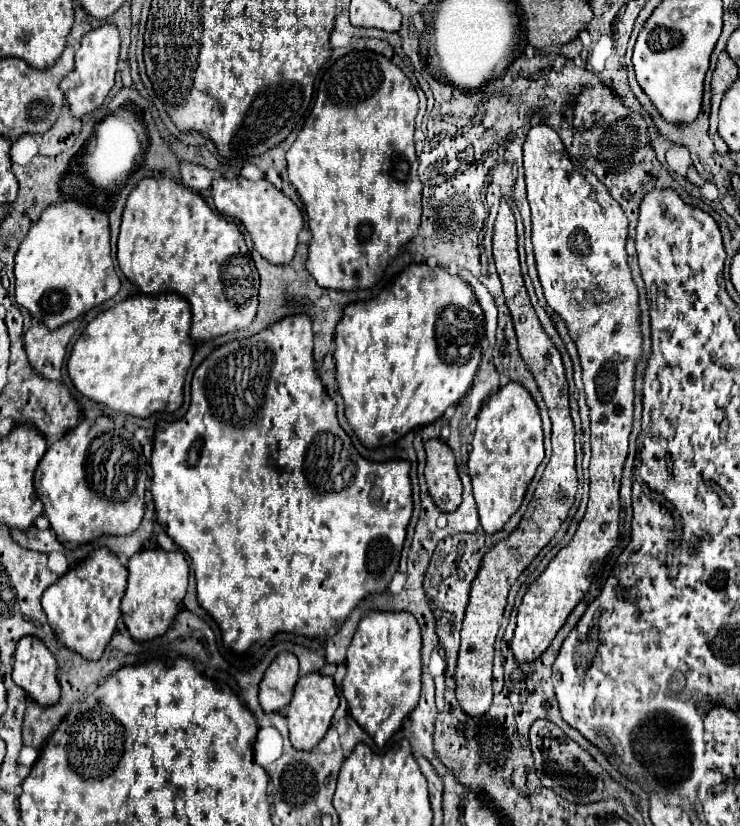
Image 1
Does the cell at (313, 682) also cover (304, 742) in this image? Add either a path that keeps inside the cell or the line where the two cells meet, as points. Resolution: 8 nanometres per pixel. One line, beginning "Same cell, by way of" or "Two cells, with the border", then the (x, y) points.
Same cell, by way of (303, 697), (303, 727), (303, 742)

